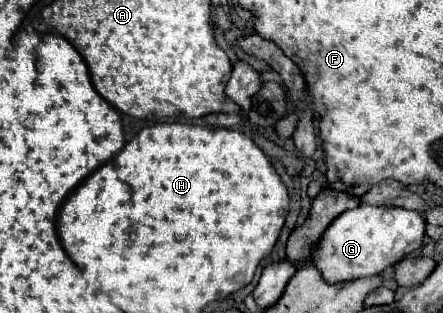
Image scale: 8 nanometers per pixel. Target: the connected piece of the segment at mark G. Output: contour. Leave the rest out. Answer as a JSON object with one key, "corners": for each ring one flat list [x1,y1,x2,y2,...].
{"corners":[[360,203,358,207,342,213,334,219,326,237,322,237,322,245,318,245,318,253,314,253,312,261,322,269,326,281,350,281,358,277,370,277,382,273,386,267,396,265,408,253,416,251,422,245,426,235,426,221,418,211,408,211,402,207,386,207,386,205,368,205]]}

